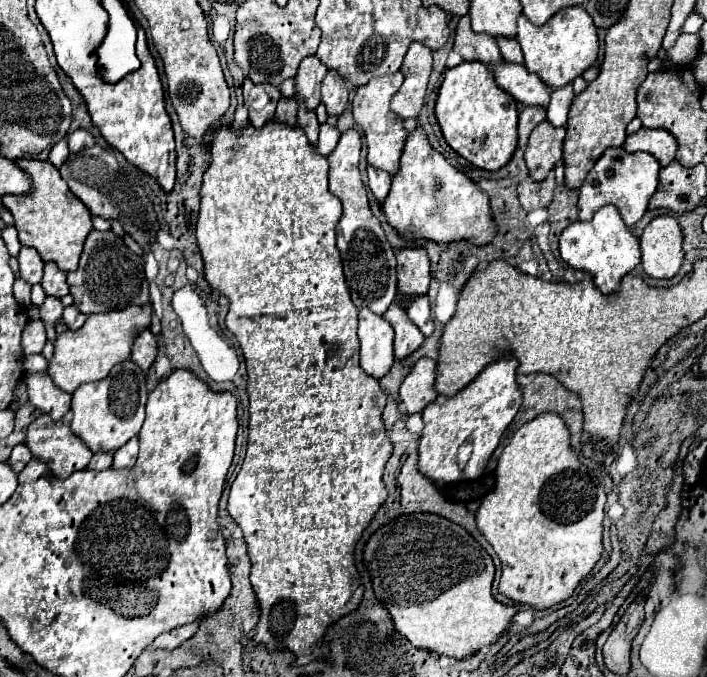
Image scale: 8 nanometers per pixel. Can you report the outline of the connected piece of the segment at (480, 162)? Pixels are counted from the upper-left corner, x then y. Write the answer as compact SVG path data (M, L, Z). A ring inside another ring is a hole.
M463 61L445 71L435 101L435 117L451 149L481 169L501 169L517 147L517 101L495 85L495 77L481 61Z

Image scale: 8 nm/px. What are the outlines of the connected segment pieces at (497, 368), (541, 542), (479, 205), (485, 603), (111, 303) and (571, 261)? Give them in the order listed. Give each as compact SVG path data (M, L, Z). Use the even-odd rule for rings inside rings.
M513 357L499 359L479 377L445 403L431 403L423 409L423 433L417 449L417 469L421 475L439 485L471 481L483 475L503 431L521 407L521 391L515 383L517 363Z
M541 413L539 417L535 417L533 421L525 423L515 435L513 439L509 441L509 445L503 449L501 457L499 457L499 463L497 463L497 469L495 469L495 477L497 477L497 483L495 483L495 489L483 499L479 511L477 511L477 527L479 531L483 533L483 537L493 545L495 553L499 555L501 559L501 583L499 583L499 593L503 593L505 597L517 601L517 603L529 603L531 607L535 609L549 609L553 607L555 603L561 603L565 599L569 599L575 591L575 587L593 571L593 567L597 565L599 557L603 555L603 517L605 517L605 503L607 503L607 493L605 489L599 485L597 477L591 475L591 481L589 481L589 471L585 469L585 465L575 457L571 445L569 445L569 429L565 427L563 419L557 415L557 413Z
M413 129L407 137L401 169L393 175L391 191L383 203L383 213L389 225L405 239L427 239L443 249L449 249L453 241L469 241L471 247L483 247L493 241L497 229L493 213L487 201L487 193L479 189L465 173L455 169L437 153L423 129Z
M401 515L397 521L379 529L369 539L363 561L371 573L377 599L387 607L397 631L405 635L417 649L435 651L453 659L465 659L495 643L507 631L511 619L517 613L517 607L501 605L491 593L495 577L495 563L491 555L463 527L439 515Z
M91 231L85 241L79 269L67 273L67 283L71 285L75 307L81 313L91 315L125 309L127 305L145 305L149 301L149 283L145 279L141 263L143 261L133 251L129 251L125 241L115 237L111 231Z
M605 205L605 207L597 209L589 223L583 223L583 221L571 223L561 233L559 249L561 249L563 261L573 269L587 271L591 275L593 283L605 295L617 293L621 287L621 279L641 263L639 239L625 227L615 205Z

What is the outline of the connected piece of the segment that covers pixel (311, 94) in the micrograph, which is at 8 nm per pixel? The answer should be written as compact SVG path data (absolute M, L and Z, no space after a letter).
M307 57L301 61L299 71L295 75L295 99L305 103L307 109L317 109L319 105L319 87L323 77L327 75L327 67L317 57Z

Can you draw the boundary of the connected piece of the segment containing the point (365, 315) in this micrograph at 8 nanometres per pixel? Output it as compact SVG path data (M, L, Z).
M359 309L361 367L373 379L381 379L393 365L393 333L389 321L369 309Z

